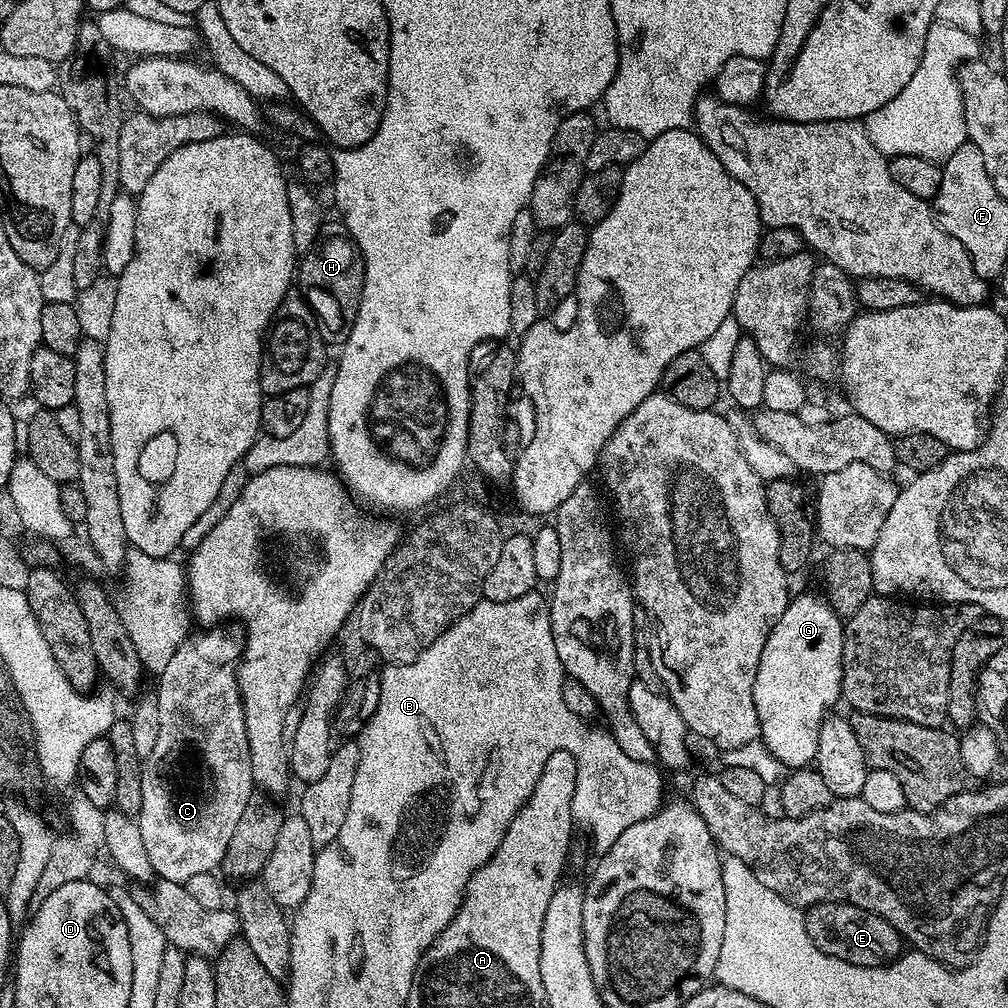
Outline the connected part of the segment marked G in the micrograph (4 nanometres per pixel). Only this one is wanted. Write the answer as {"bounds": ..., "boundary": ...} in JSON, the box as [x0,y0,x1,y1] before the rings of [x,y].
{"bounds":[754,595,845,770],"boundary":[[[793,595],[789,599],[786,610],[782,614],[782,618],[778,618],[778,622],[774,626],[774,630],[770,630],[770,638],[766,638],[766,646],[762,646],[762,658],[758,662],[758,670],[754,678],[754,706],[758,710],[758,722],[760,723],[760,740],[763,741],[765,747],[768,748],[770,754],[778,761],[784,764],[788,770],[809,767],[815,761],[816,751],[818,750],[818,734],[822,730],[822,722],[829,715],[830,710],[841,699],[840,687],[842,686],[842,646],[844,645],[844,625],[845,621],[828,605],[827,600],[816,596],[796,596]]]}

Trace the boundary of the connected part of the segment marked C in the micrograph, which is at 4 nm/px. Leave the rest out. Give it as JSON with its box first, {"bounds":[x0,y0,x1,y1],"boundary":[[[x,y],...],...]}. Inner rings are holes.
{"bounds":[138,622,254,884],"boundary":[[[225,622],[219,626],[208,626],[203,630],[196,631],[193,631],[188,639],[180,643],[178,650],[174,650],[174,658],[170,658],[166,670],[162,670],[158,674],[160,685],[154,689],[154,695],[158,702],[158,743],[155,744],[154,750],[150,750],[148,756],[143,757],[140,770],[142,810],[138,817],[138,823],[141,828],[143,845],[146,846],[147,857],[150,858],[155,875],[159,879],[179,884],[184,884],[190,878],[194,878],[194,874],[216,872],[223,865],[226,846],[230,846],[230,837],[234,835],[234,830],[238,827],[238,818],[242,818],[242,810],[246,810],[246,806],[254,799],[254,785],[250,770],[250,746],[246,738],[246,718],[236,677],[236,665],[239,664],[240,656],[244,653],[243,627],[236,622]]]}

